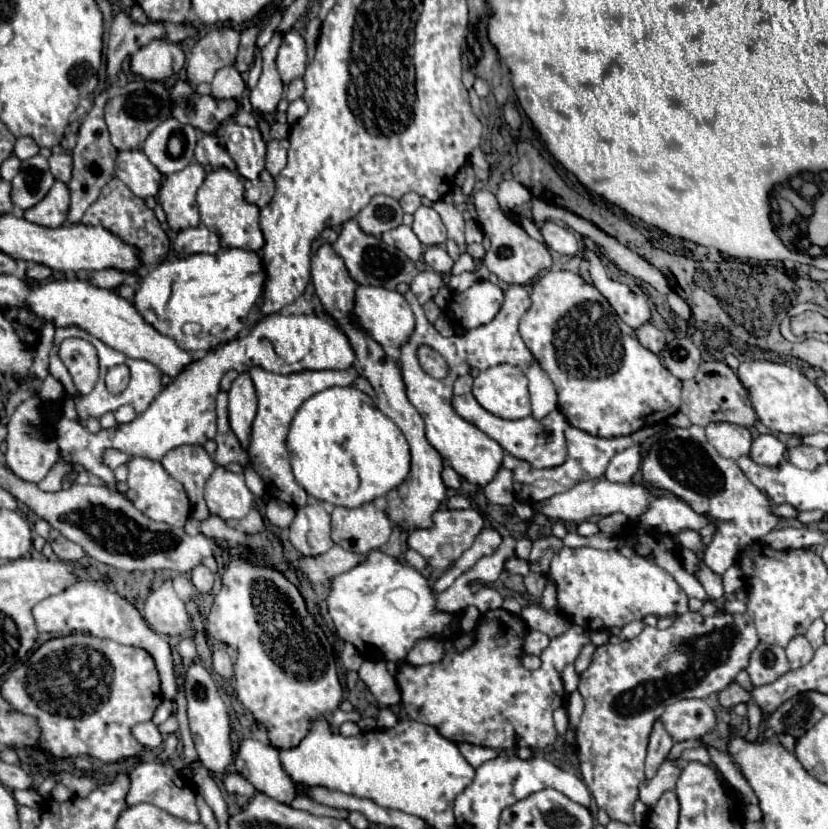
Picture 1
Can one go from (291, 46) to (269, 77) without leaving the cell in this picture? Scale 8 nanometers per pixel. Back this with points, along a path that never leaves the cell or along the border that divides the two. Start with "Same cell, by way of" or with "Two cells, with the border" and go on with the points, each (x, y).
Two cells, with the border (283, 33), (283, 41), (280, 45), (277, 54), (276, 65), (282, 83), (285, 84), (286, 87)

